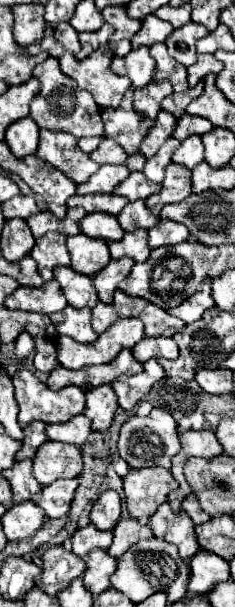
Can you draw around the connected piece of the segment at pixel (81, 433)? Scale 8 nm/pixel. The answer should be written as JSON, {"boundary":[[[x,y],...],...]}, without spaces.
{"boundary":[[[78,415],[72,421],[66,421],[66,423],[46,425],[46,435],[48,435],[50,441],[72,443],[76,447],[80,447],[88,439],[90,433],[92,433],[90,419],[86,415]]]}

